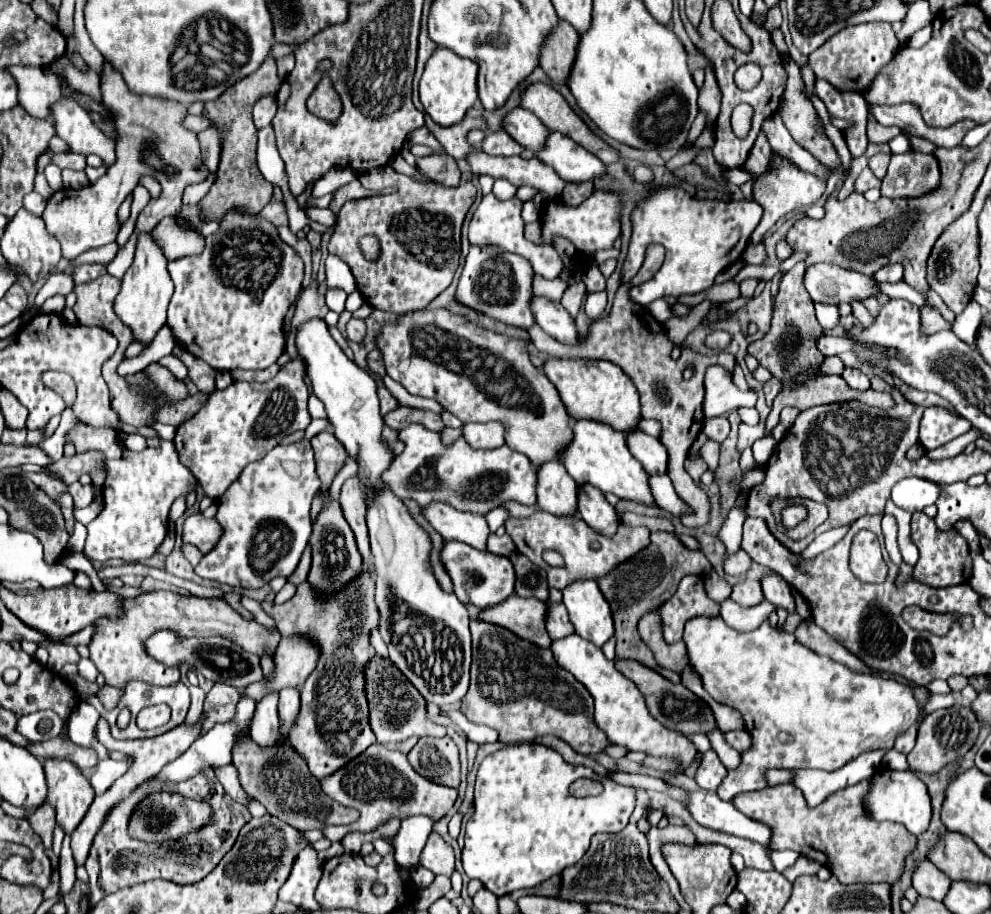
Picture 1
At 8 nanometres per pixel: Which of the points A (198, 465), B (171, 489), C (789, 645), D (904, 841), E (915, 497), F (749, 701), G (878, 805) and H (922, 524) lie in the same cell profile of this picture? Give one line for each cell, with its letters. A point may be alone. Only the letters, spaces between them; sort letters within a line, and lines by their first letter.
A
B
C F
D
E
G
H

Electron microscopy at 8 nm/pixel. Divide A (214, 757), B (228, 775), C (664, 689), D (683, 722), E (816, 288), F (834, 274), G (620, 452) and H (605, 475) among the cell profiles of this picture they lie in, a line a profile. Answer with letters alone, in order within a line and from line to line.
A
B
C D
E F
G H

